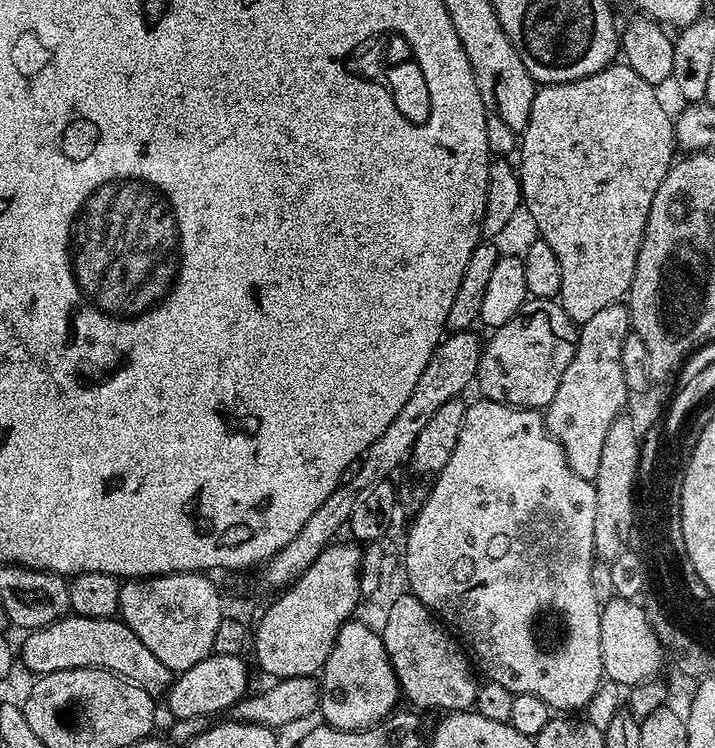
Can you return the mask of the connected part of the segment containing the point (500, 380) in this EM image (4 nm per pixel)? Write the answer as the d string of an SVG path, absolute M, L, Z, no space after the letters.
M529 298L502 327L495 329L492 336L480 349L480 361L474 381L475 387L480 387L479 395L485 400L512 404L516 408L535 408L543 410L550 402L554 402L554 393L558 391L558 382L562 382L562 374L566 374L566 366L576 353L578 325L562 310L555 299L537 300Z

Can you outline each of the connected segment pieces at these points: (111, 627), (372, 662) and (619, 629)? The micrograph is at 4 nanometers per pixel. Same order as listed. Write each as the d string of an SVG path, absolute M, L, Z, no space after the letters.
M69 614L50 626L30 631L26 642L18 649L18 656L37 677L58 670L101 668L142 686L142 690L153 698L167 697L174 679L174 673L162 666L162 662L146 650L142 638L138 638L138 634L119 618L107 620Z
M359 618L345 622L338 630L338 638L326 658L318 676L320 685L319 715L324 715L323 723L329 728L341 728L358 732L374 724L387 721L396 704L401 699L400 683L386 654L383 635L376 632Z
M613 598L603 605L600 610L600 641L602 642L602 666L604 675L610 681L623 686L633 684L645 684L646 681L659 677L660 667L666 662L666 652L660 645L660 640L656 637L651 628L649 613L643 608L640 609L639 603L635 599Z

